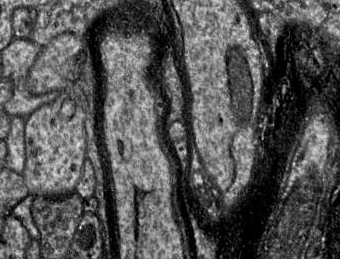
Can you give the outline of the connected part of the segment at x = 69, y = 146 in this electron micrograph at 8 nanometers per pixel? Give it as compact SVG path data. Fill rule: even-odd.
M60 93L59 96L53 102L42 105L40 108L38 108L29 117L25 119L26 164L22 176L25 180L30 195L55 197L75 192L76 185L82 175L83 164L86 158L86 138L84 124L85 113L81 106L73 99L73 97L69 93Z

